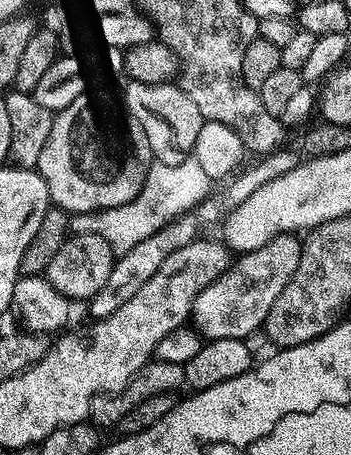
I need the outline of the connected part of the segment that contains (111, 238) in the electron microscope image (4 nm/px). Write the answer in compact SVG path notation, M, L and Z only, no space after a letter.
M183 160L176 164L155 161L144 180L144 188L128 204L120 204L107 210L93 210L87 214L75 214L70 219L70 230L74 234L95 234L113 248L115 255L136 248L140 240L148 240L152 232L160 232L164 224L176 220L180 215L193 210L199 202L211 193L212 179L200 164L193 160Z

